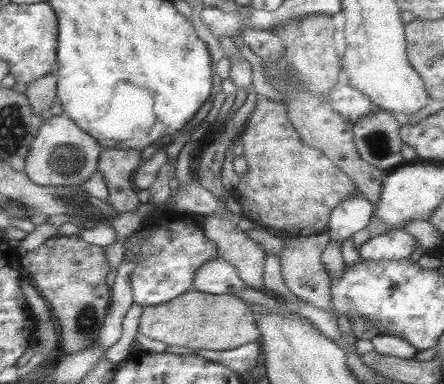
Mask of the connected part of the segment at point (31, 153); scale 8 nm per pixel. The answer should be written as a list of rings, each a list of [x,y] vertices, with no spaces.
[[[62,113],[51,115],[34,132],[24,157],[23,172],[35,185],[80,185],[96,171],[101,150],[97,140],[79,129],[71,119]]]

